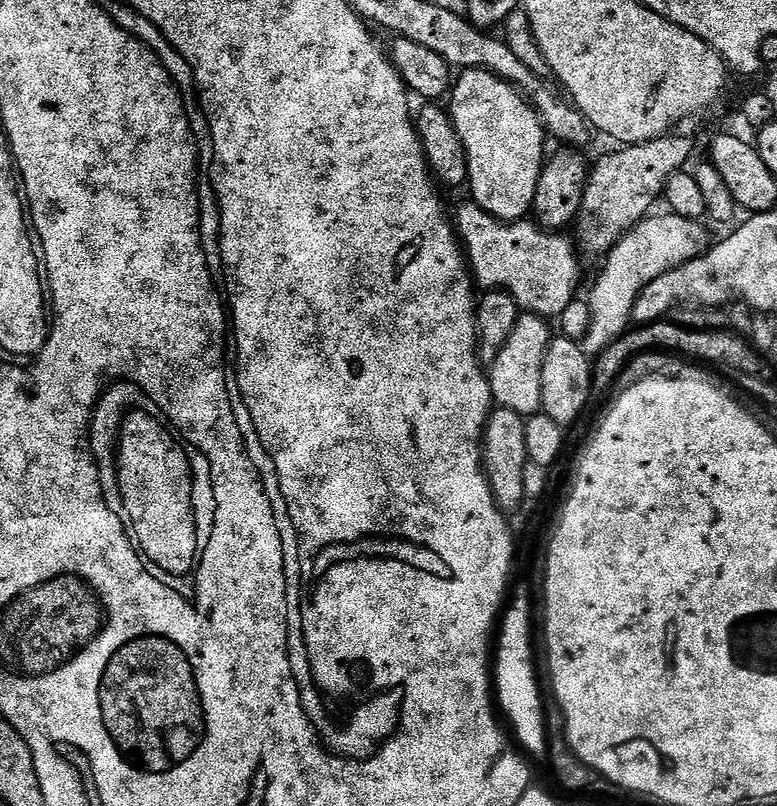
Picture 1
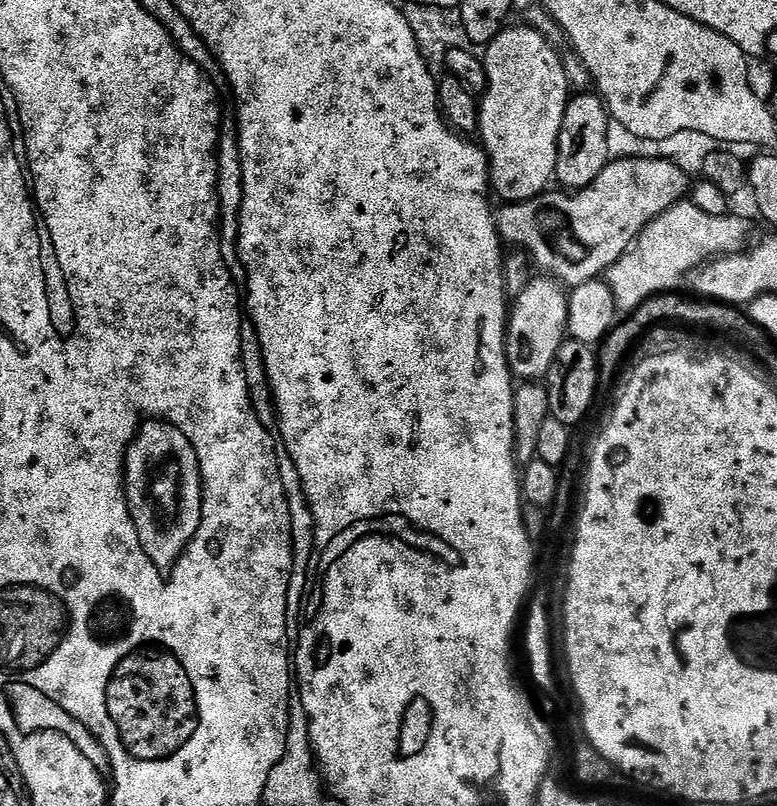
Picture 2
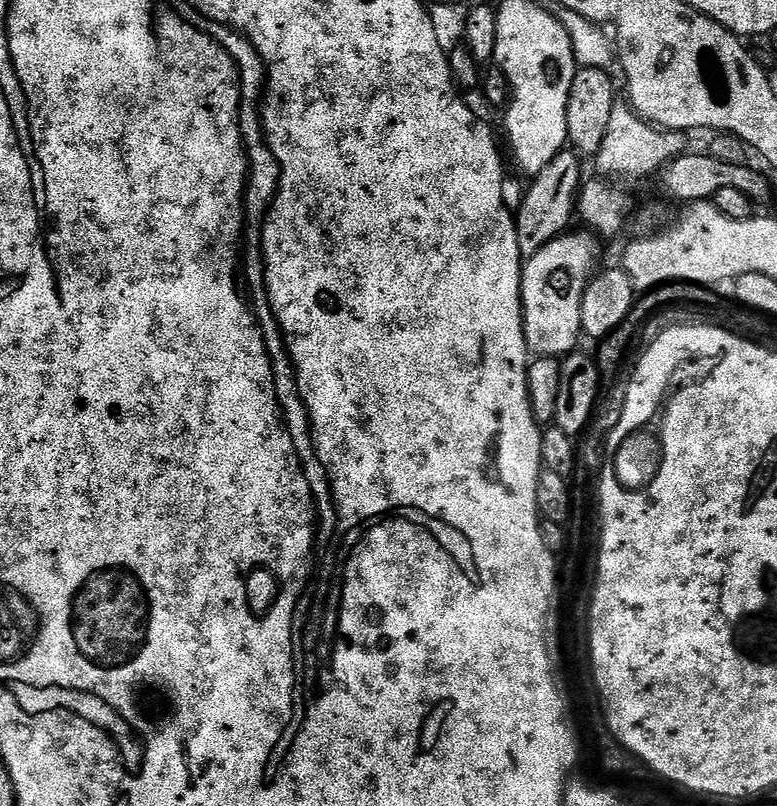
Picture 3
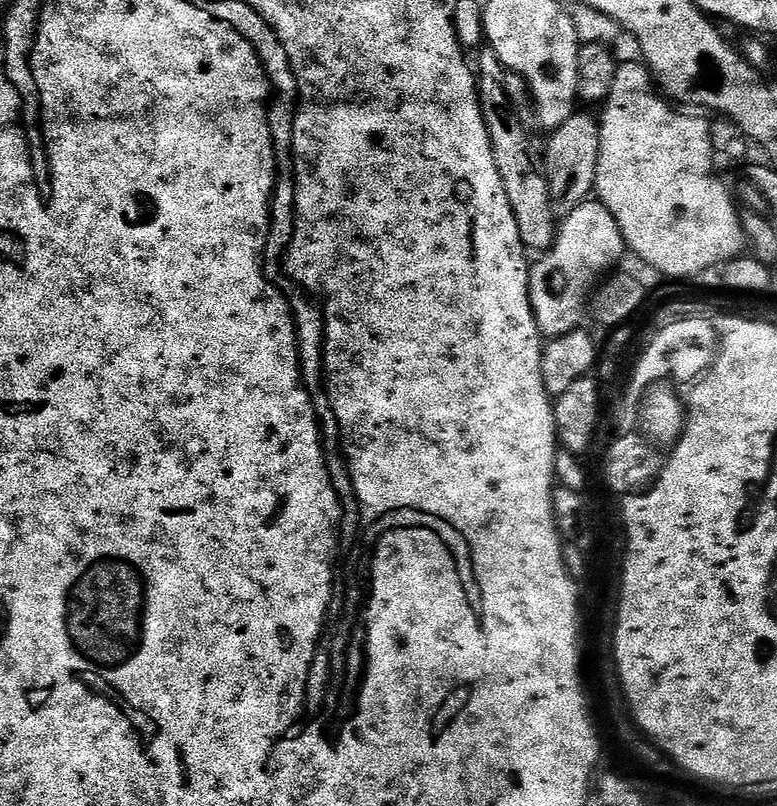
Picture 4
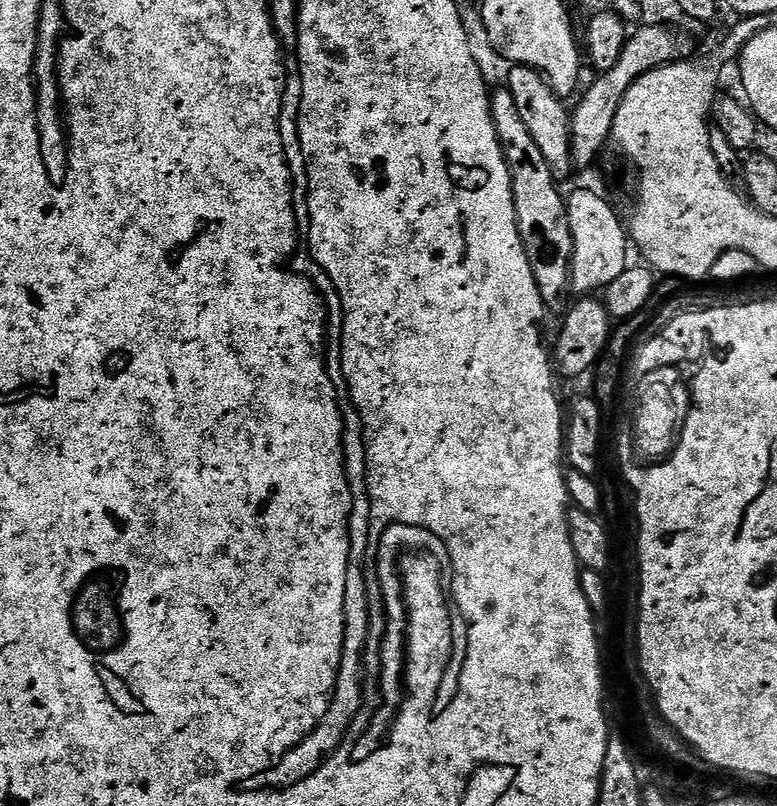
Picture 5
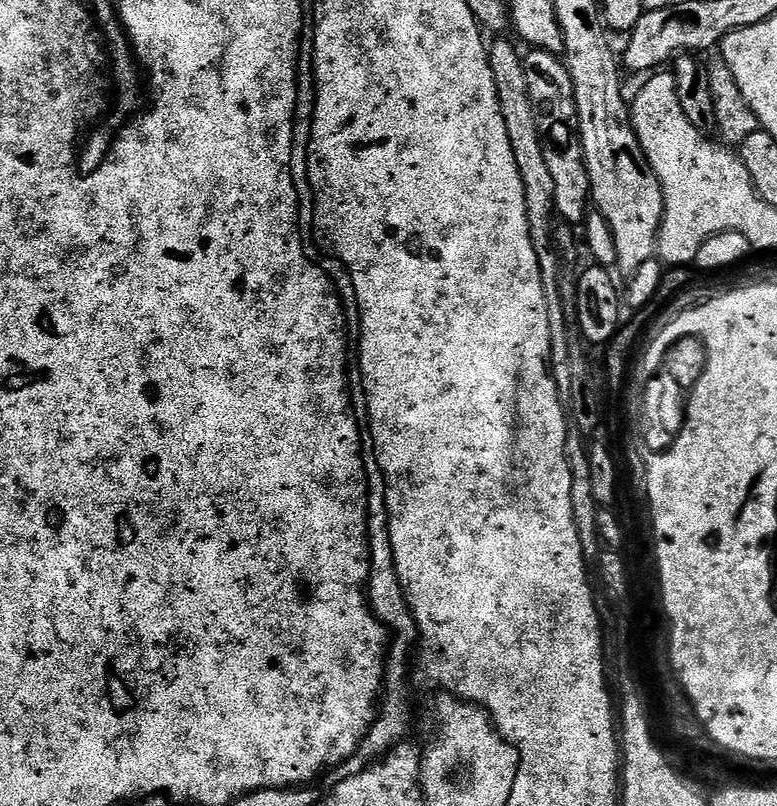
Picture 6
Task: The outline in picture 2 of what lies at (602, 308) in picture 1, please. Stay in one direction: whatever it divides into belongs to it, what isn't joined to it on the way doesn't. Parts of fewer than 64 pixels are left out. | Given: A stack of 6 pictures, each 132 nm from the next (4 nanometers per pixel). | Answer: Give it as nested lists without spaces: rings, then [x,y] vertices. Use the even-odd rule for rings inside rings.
[[[685,198],[666,214],[654,218],[650,226],[642,230],[630,248],[610,266],[606,283],[614,296],[614,302],[621,313],[634,311],[651,296],[671,293],[680,283],[687,281],[697,268],[722,256],[731,256],[749,243],[748,224],[740,216],[729,214],[715,216],[705,214]]]

